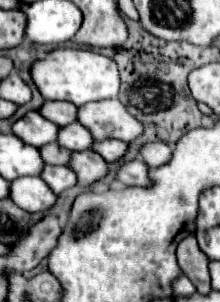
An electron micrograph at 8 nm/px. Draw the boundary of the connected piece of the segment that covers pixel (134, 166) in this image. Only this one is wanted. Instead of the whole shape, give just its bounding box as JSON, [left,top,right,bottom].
[116,160,150,186]

